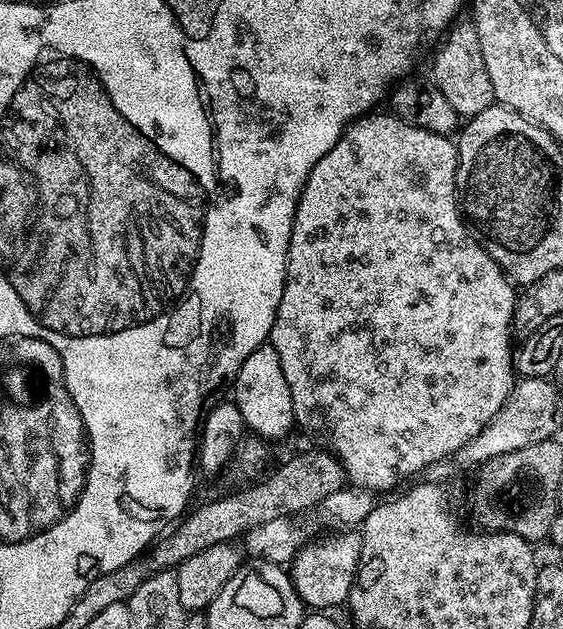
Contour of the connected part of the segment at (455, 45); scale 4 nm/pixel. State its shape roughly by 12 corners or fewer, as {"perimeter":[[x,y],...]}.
{"perimeter":[[455,22],[432,82],[459,117],[495,106],[480,38]]}

